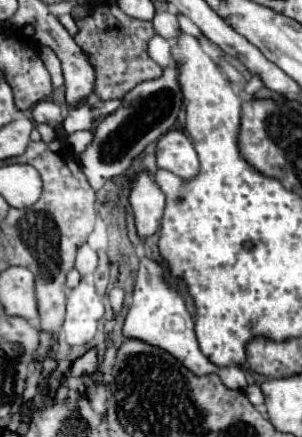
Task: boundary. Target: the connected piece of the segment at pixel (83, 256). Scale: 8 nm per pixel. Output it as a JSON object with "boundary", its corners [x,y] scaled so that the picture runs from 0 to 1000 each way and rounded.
{"boundary":[[[275,558],[255,572],[255,595],[248,595],[248,613],[268,627],[301,627],[321,613],[321,577],[301,572],[288,558]]]}

